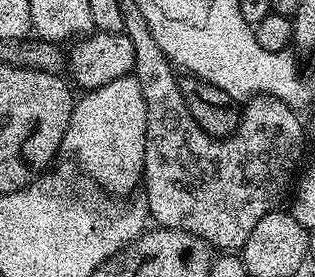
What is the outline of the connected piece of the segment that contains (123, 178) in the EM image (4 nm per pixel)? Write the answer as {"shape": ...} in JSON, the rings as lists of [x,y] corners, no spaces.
{"shape":[[[133,75],[113,79],[113,83],[105,83],[105,87],[86,90],[83,98],[76,100],[71,106],[69,127],[65,131],[62,152],[68,153],[79,164],[83,173],[88,173],[99,185],[107,189],[131,189],[143,179],[145,163],[145,139],[147,138],[147,112],[145,99],[141,96],[141,83]]]}

